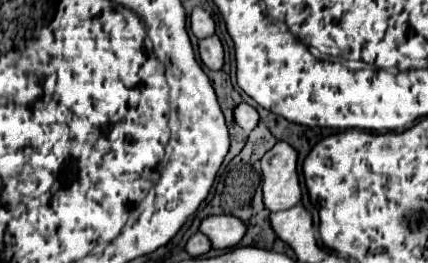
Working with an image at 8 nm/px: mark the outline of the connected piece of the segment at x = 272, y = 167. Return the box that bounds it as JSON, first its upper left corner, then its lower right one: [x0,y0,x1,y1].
[261,141,301,211]

